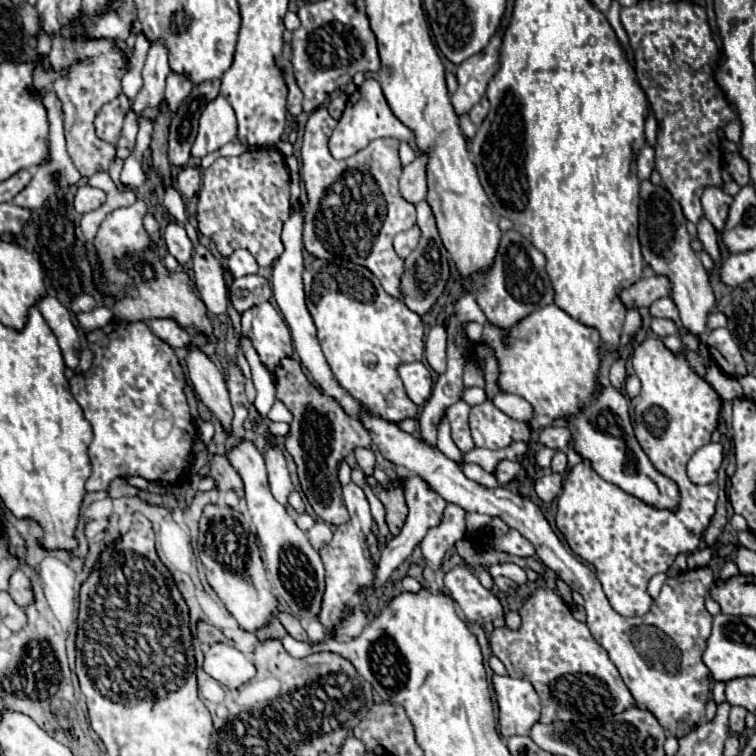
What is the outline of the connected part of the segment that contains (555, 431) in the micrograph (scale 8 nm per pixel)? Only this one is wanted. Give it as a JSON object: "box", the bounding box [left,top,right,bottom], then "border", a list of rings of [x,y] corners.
{"box":[539,425,571,449],"border":[[[563,425],[545,427],[539,433],[539,443],[543,443],[545,447],[551,447],[551,449],[567,449],[569,439],[571,439],[571,431]]]}

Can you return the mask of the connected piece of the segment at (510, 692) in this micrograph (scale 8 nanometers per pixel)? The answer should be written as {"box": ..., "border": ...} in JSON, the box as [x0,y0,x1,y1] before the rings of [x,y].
{"box":[493,675,539,737],"border":[[[493,675],[493,689],[499,705],[499,731],[503,737],[527,735],[539,721],[539,699],[533,685],[509,675]]]}

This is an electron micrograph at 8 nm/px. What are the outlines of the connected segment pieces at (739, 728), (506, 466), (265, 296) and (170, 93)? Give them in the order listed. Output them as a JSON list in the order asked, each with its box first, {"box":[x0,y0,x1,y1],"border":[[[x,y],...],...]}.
[{"box":[729,707,747,735],"border":[[[731,707],[731,713],[729,713],[729,731],[733,735],[739,735],[745,731],[745,715],[747,711],[743,707]]]},{"box":[495,463,525,485],"border":[[[499,463],[497,471],[495,471],[495,477],[497,477],[497,481],[501,485],[507,485],[509,481],[513,481],[513,479],[517,479],[521,475],[525,475],[525,471],[523,471],[523,467],[519,463]]]},{"box":[229,275,271,313],"border":[[[247,275],[241,279],[233,279],[229,287],[229,299],[239,313],[269,301],[269,297],[271,297],[271,287],[267,279],[263,279],[261,275]]]},{"box":[165,73,191,113],"border":[[[169,73],[169,79],[167,79],[167,89],[165,89],[165,101],[167,101],[167,107],[171,113],[177,113],[183,99],[191,93],[191,83],[189,79],[185,79],[183,75],[173,75]]]}]

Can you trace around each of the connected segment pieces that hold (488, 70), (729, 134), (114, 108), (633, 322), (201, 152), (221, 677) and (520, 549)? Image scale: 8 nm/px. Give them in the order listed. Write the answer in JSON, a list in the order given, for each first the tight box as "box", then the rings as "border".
[{"box":[451,29,505,115],"border":[[[497,29],[497,33],[491,37],[491,41],[487,43],[487,47],[483,51],[465,59],[457,67],[459,89],[451,95],[451,103],[457,111],[457,115],[467,113],[475,103],[479,103],[479,99],[487,91],[489,81],[499,71],[499,67],[501,67],[499,53],[501,53],[503,35],[505,35],[505,31]]]},{"box":[725,119,741,143],"border":[[[733,119],[733,121],[729,121],[727,125],[725,125],[725,137],[729,139],[729,141],[733,141],[733,143],[739,143],[739,139],[741,139],[741,125],[739,125],[739,121],[737,119]]]},{"box":[95,93,129,145],"border":[[[121,93],[117,99],[105,103],[99,109],[99,113],[95,117],[95,133],[97,133],[99,139],[103,139],[111,145],[117,143],[117,139],[121,137],[127,107],[129,107],[129,99]]]},{"box":[619,307,641,353],"border":[[[629,307],[627,309],[627,319],[625,319],[625,327],[623,327],[623,337],[621,337],[621,347],[619,347],[619,353],[623,351],[625,343],[633,337],[633,333],[641,327],[641,315],[639,315],[639,309],[637,307]]]},{"box":[191,97,237,157],"border":[[[217,97],[205,111],[201,113],[201,123],[199,123],[199,135],[193,143],[191,155],[193,157],[205,157],[207,153],[213,153],[221,149],[227,143],[237,141],[237,117],[231,105],[223,99]]]},{"box":[203,643,255,689],"border":[[[213,643],[205,649],[203,671],[229,689],[247,683],[255,675],[253,663],[239,649],[227,643]]]},{"box":[495,529,535,557],"border":[[[509,529],[509,533],[501,539],[495,539],[495,549],[505,551],[509,555],[519,555],[519,557],[535,557],[533,545],[519,533]]]}]

